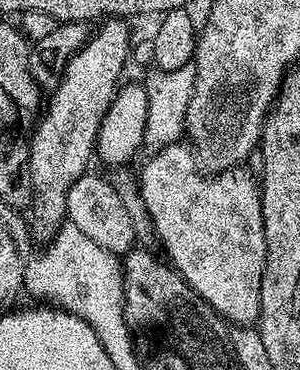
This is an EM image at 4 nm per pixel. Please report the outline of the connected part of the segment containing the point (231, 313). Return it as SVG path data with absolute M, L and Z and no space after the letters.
M186 143L170 144L150 157L152 160L143 168L139 188L147 212L155 222L155 230L167 247L170 263L179 262L199 291L203 292L227 312L224 319L237 324L251 325L259 319L259 299L261 298L261 278L267 264L267 247L263 229L263 198L260 185L247 172L227 170L220 180L206 180L202 176L197 157Z

